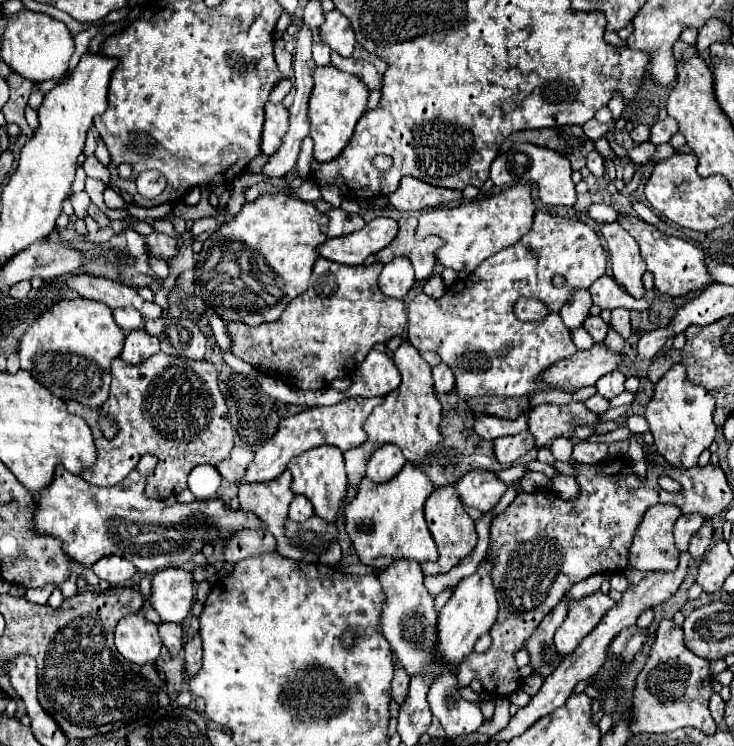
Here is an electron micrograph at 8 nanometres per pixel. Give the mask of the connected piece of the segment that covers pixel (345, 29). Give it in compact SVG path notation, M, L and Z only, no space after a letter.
M339 10L325 14L325 22L319 28L319 36L323 44L327 44L339 56L351 58L355 50L355 34L353 34L351 22Z

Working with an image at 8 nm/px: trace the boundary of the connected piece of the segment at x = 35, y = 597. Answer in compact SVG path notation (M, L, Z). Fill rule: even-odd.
M52 584L43 586L43 588L31 588L25 592L25 598L29 598L29 602L35 602L35 604L45 604L55 588L56 586Z

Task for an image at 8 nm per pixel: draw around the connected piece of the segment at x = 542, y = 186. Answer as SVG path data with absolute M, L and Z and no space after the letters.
M515 144L507 152L499 154L491 166L491 180L495 186L513 186L533 182L539 188L539 200L551 206L573 206L575 204L575 184L571 180L571 164L565 156L539 148L533 144Z

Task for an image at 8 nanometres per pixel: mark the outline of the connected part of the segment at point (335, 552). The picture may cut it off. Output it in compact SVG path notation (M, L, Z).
M338 542L331 543L329 550L319 556L319 563L328 567L335 567L342 559L342 550Z

